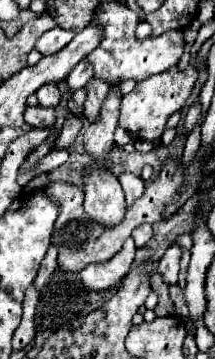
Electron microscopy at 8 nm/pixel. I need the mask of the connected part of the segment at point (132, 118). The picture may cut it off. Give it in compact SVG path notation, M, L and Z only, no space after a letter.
M189 64L187 72L179 70L177 66L173 66L173 68L169 68L169 70L161 72L161 74L145 78L143 82L139 82L135 86L135 90L131 90L129 94L123 96L119 126L125 128L133 138L153 140L155 146L161 146L159 138L161 138L163 130L167 128L169 116L185 106L185 102L191 96L191 90L193 90L197 78L199 78L199 66L197 64Z

